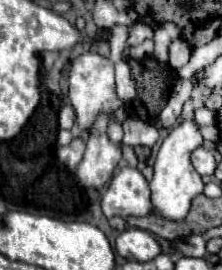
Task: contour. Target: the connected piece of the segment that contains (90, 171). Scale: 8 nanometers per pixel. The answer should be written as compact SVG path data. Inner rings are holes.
M126 106L116 108L116 112L100 112L96 116L96 122L90 128L84 158L76 170L76 178L84 188L100 190L110 182L122 154L120 144L112 144L112 140L108 140L108 124L124 122L126 118Z

